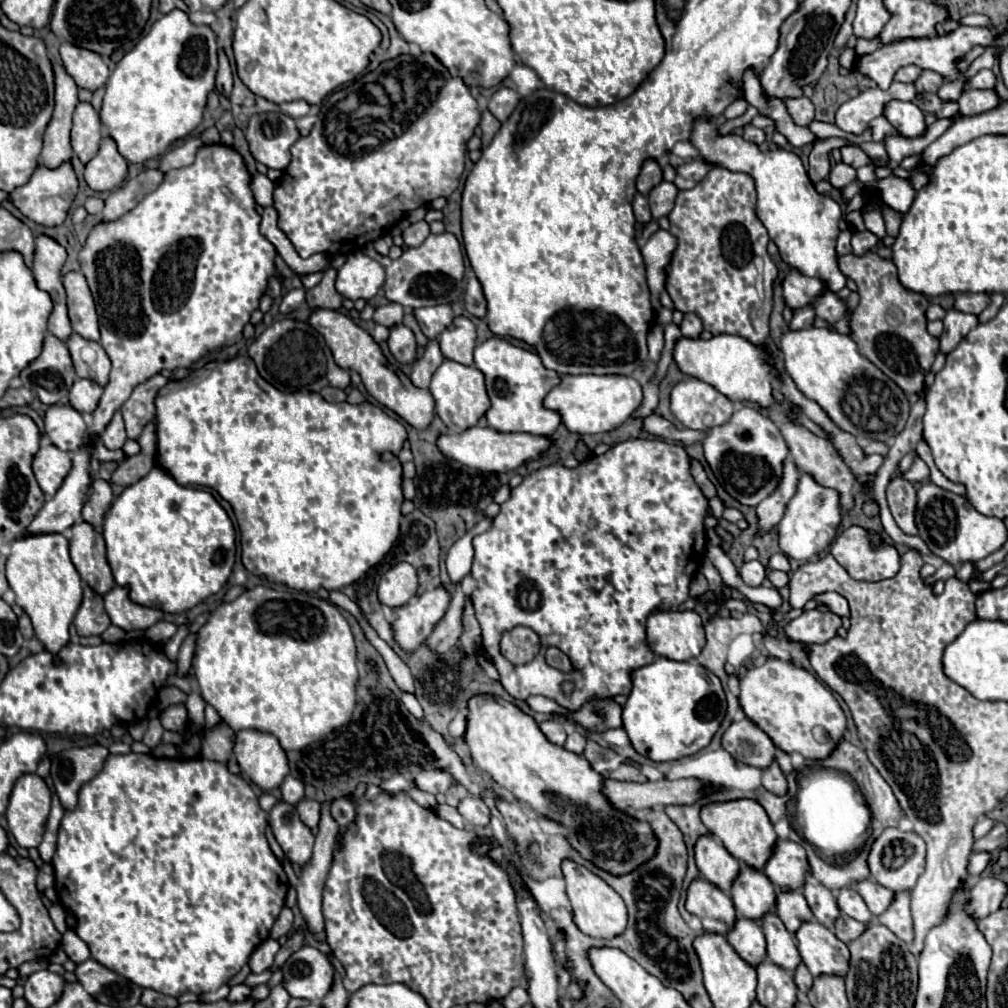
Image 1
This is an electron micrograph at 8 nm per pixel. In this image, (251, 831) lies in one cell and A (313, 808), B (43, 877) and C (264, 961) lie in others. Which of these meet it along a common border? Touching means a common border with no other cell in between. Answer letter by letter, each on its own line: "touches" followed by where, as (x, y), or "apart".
A: apart
B: touches (54, 874)
C: touches (255, 948)

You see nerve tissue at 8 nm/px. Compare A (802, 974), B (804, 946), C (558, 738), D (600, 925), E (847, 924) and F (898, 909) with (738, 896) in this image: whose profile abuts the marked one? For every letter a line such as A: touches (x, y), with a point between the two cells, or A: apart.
A: apart
B: apart
C: apart
D: apart
E: apart
F: apart

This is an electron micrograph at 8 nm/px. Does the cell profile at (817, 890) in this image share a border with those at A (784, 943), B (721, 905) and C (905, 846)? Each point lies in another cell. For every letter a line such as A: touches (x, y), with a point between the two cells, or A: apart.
A: apart
B: apart
C: apart

